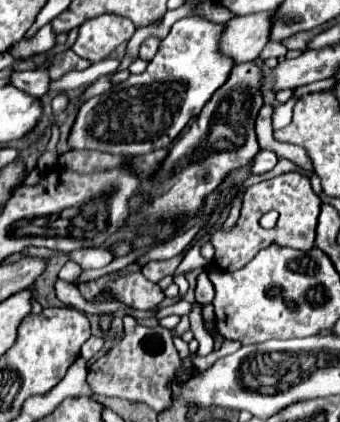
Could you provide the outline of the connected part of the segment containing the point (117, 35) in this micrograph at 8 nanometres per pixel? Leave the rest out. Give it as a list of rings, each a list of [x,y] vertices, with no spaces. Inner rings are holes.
[[[98,16],[86,21],[78,32],[74,42],[74,52],[80,58],[100,62],[106,58],[118,44],[128,42],[134,34],[134,24],[122,16]]]

